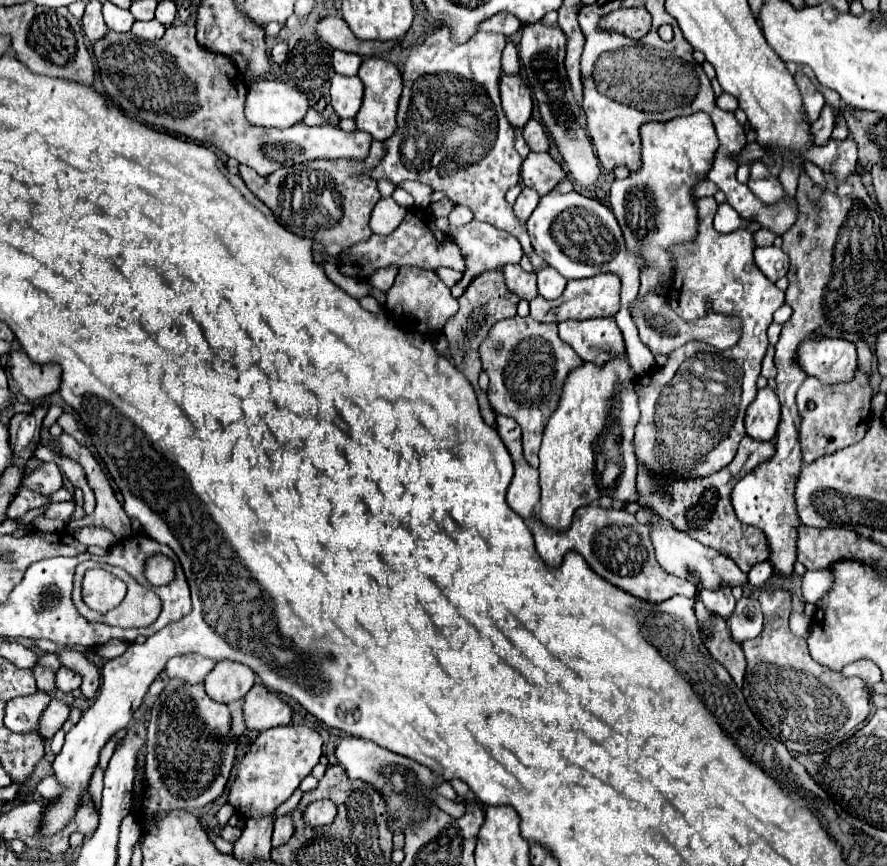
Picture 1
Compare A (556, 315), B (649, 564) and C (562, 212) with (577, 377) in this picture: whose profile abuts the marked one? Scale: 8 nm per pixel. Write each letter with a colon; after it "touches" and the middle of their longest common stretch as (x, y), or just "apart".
A: apart
B: touches (571, 522)
C: touches (630, 365)

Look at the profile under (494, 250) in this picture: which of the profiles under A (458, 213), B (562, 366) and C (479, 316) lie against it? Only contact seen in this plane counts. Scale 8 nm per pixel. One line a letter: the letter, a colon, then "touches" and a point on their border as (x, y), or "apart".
A: touches (461, 225)
B: apart
C: touches (476, 278)

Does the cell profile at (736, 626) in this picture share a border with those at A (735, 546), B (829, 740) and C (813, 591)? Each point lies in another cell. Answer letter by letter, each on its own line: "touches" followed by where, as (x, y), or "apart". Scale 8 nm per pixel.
A: apart
B: touches (762, 621)
C: apart

